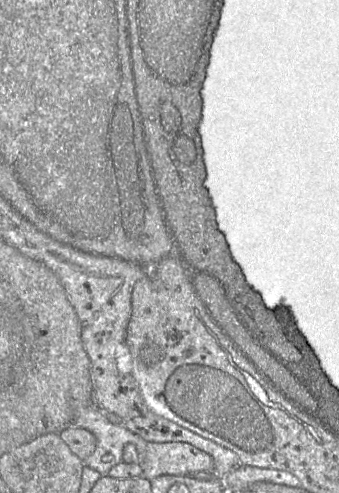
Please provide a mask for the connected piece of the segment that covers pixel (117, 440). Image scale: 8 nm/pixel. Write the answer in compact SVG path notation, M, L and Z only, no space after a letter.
M85 407L81 409L75 416L71 427L83 428L90 431L96 438L96 448L95 451L86 458L83 463L85 466L88 466L102 476L108 476L109 471L112 467L122 462L123 458L123 449L127 444L134 444L139 456L142 458L145 456L145 451L148 443L155 442L146 442L139 435L131 432L123 425L115 425L111 423L104 411L101 411L97 407Z

